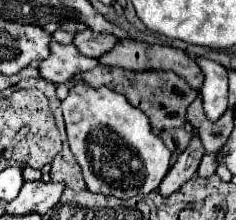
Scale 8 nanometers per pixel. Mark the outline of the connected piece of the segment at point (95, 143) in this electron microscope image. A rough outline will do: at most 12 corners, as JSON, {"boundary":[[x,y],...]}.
{"boundary":[[84,81],[62,101],[94,193],[154,191],[170,149],[124,95]]}

